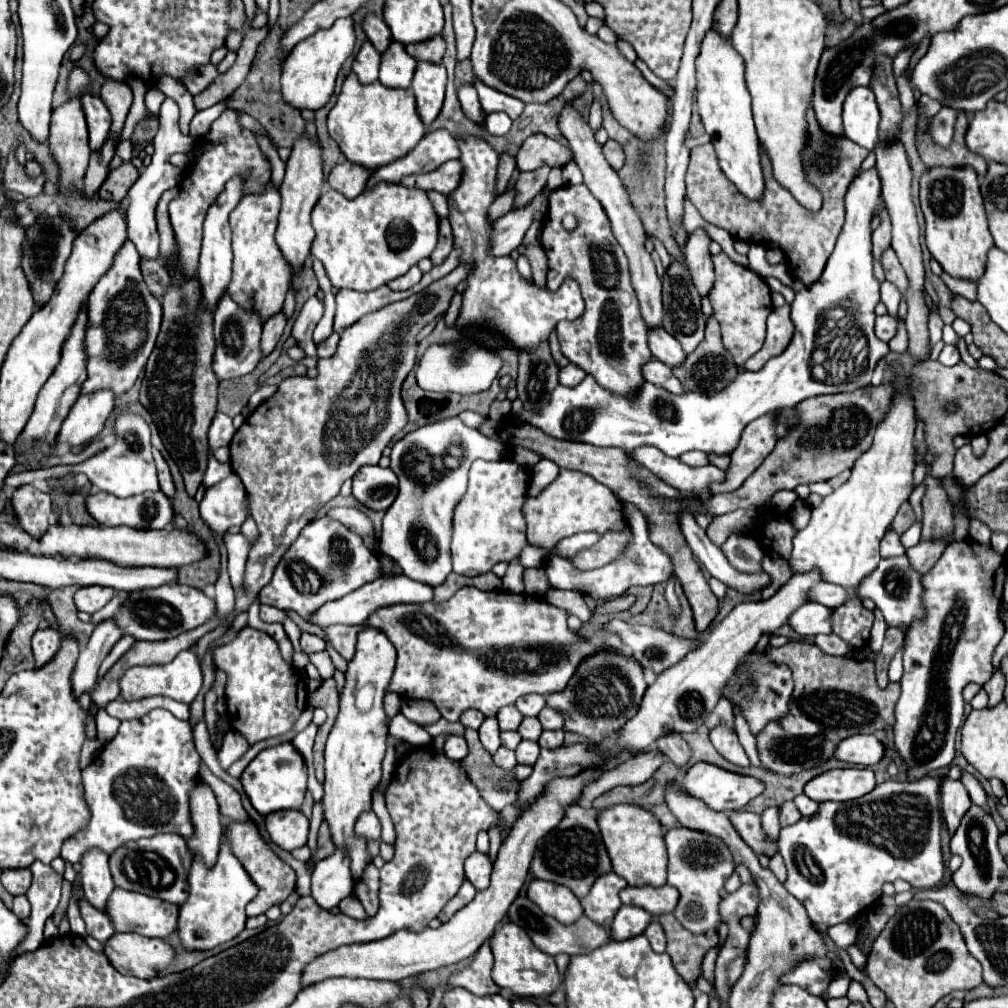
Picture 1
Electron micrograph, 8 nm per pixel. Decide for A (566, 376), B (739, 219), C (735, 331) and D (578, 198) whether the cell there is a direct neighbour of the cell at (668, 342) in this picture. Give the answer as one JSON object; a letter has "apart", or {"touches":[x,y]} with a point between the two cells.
{"A":"apart","B":"apart","C":"apart","D":{"touches":[648,345]}}

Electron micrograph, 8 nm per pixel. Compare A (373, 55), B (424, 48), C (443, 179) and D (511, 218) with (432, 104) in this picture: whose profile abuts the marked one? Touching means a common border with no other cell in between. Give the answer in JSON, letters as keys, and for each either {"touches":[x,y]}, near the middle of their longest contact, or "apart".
{"A":"apart","B":{"touches":[429,61]},"C":"apart","D":"apart"}

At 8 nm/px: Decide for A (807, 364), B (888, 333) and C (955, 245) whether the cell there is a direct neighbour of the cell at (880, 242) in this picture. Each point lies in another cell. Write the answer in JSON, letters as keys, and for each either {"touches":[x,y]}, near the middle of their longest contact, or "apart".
{"A":{"touches":[871,243]},"B":"apart","C":"apart"}

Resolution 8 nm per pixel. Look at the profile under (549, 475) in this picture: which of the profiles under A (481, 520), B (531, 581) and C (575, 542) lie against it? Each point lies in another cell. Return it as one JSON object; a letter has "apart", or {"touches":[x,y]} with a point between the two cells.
{"A":{"touches":[529,482]},"B":"apart","C":"apart"}

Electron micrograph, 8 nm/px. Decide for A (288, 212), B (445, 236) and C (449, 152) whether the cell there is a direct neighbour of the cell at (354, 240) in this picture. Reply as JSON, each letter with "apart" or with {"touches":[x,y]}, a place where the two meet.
{"A":{"touches":[312,223]},"B":{"touches":[438,238]},"C":{"touches":[385,181]}}

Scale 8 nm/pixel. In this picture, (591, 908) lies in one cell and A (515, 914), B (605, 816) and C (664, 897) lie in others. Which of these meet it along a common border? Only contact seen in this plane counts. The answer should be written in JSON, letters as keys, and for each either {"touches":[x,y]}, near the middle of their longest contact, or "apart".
{"A":{"touches":[596,922]},"B":{"touches":[620,876]},"C":{"touches":[619,896]}}

